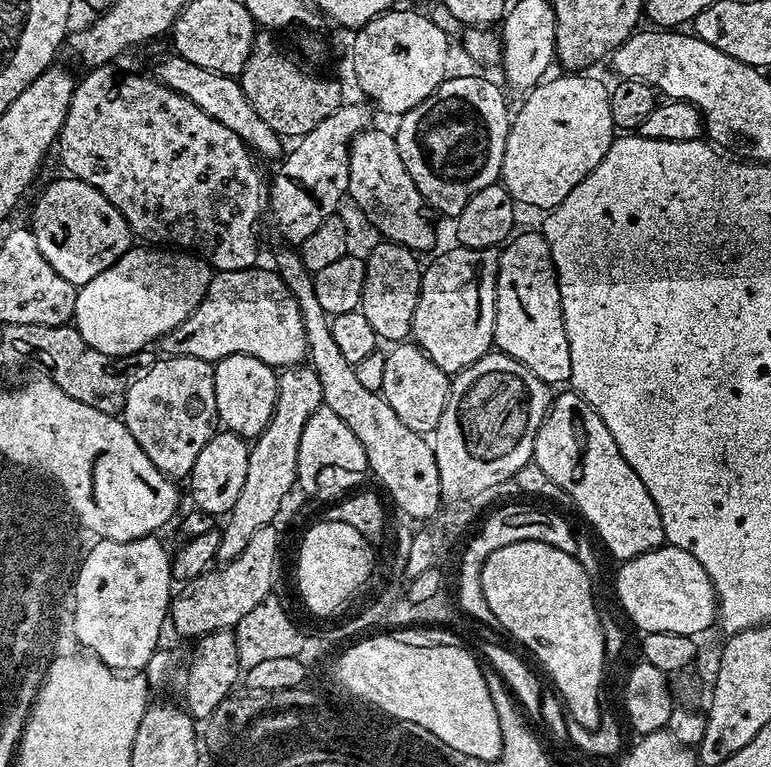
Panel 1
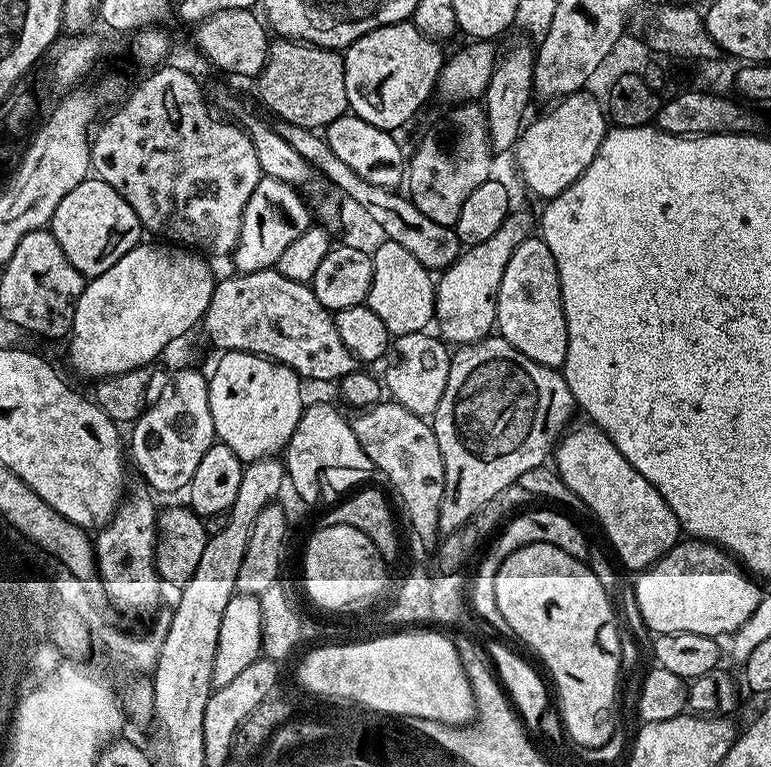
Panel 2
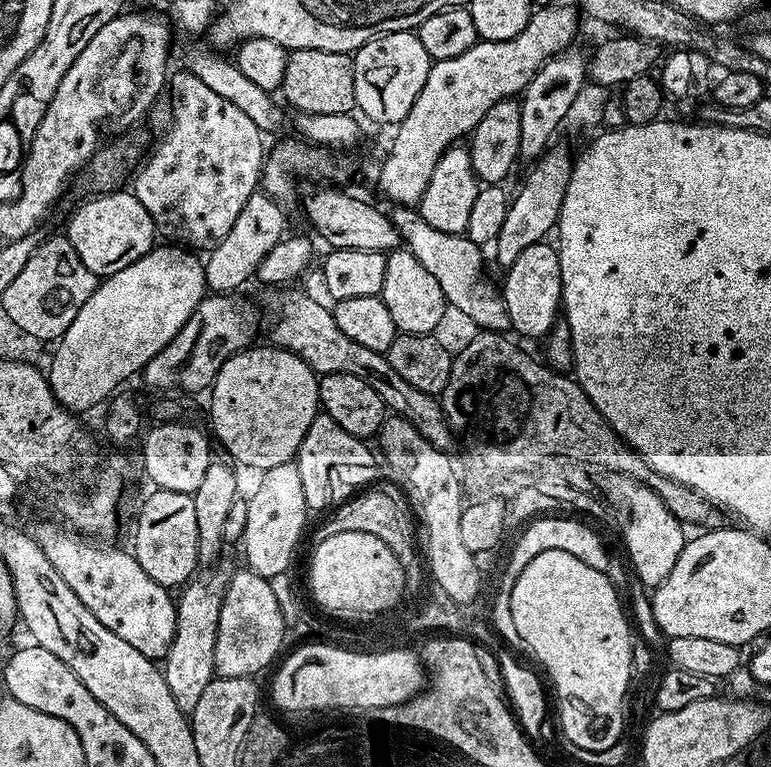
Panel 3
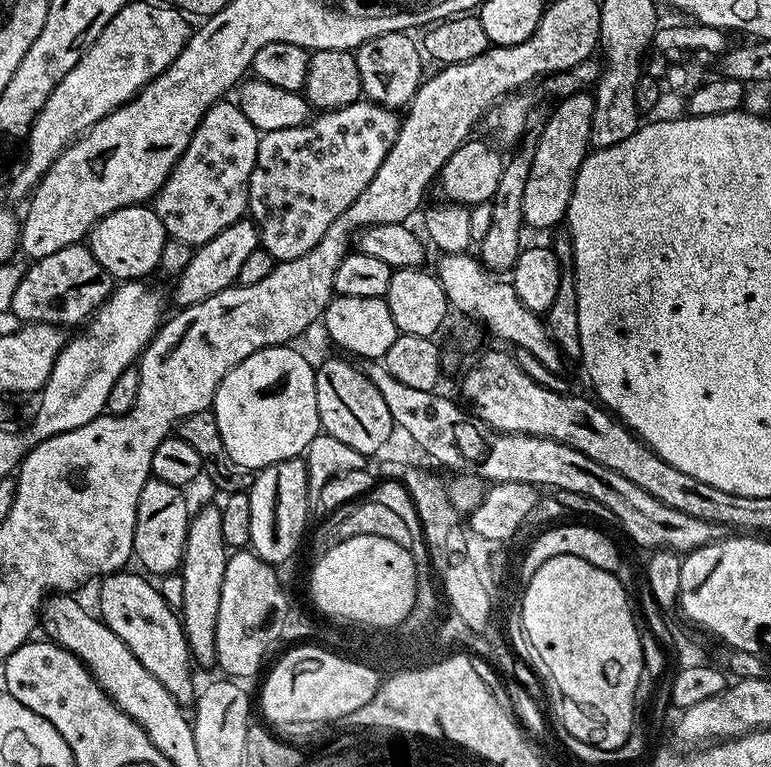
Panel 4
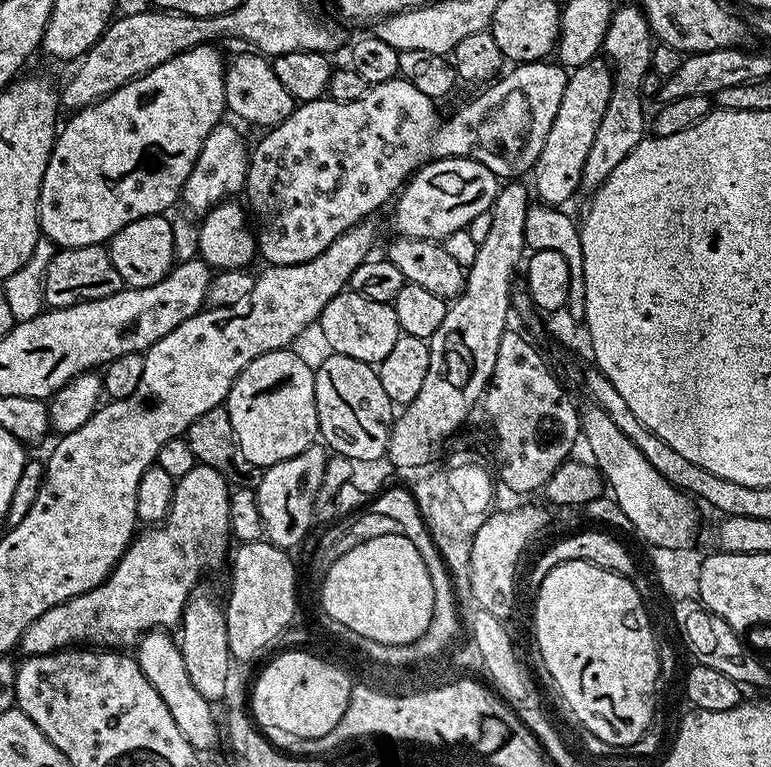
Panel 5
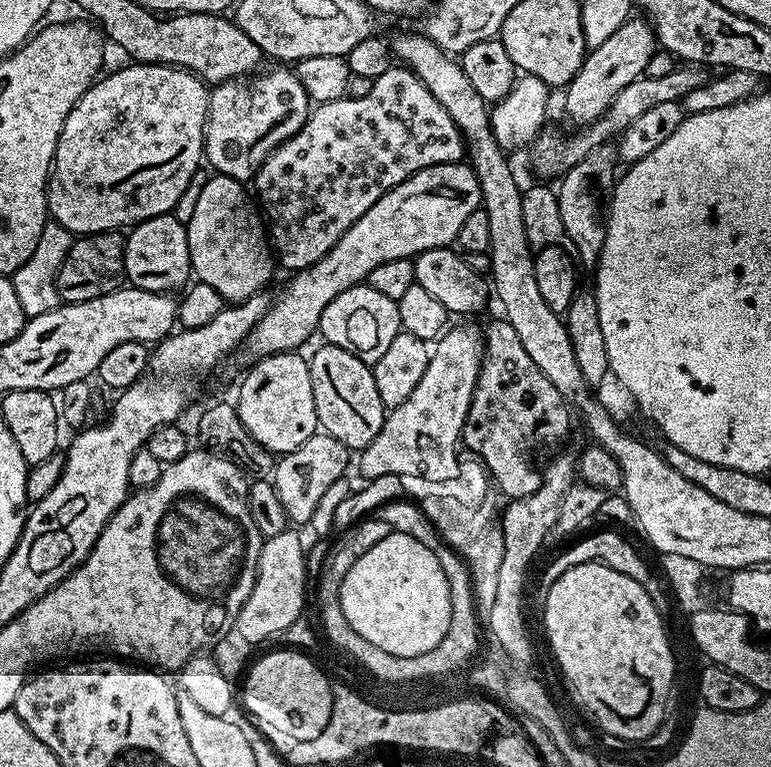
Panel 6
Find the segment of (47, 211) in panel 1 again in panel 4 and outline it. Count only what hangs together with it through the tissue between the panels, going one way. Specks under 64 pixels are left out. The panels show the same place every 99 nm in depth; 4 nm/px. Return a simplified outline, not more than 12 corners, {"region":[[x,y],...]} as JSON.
{"region":[[155,207],[99,220],[86,244],[117,281],[140,282],[170,237]]}

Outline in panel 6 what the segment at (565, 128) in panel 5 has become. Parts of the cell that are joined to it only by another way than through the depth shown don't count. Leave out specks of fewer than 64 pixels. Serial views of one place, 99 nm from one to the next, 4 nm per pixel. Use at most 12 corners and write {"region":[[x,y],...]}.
{"region":[[629,18],[585,55],[563,89],[576,126],[593,124],[658,51]]}

